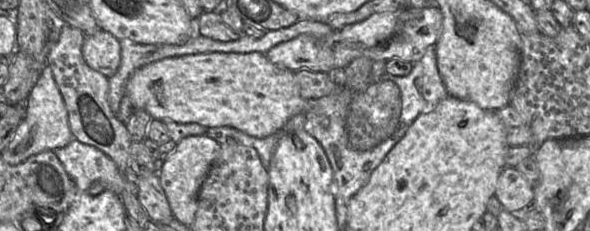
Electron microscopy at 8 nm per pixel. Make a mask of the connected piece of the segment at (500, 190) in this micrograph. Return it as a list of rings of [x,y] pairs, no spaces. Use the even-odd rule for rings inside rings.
[[[505,167],[500,173],[495,197],[510,213],[522,213],[534,200],[534,188],[516,168]]]

